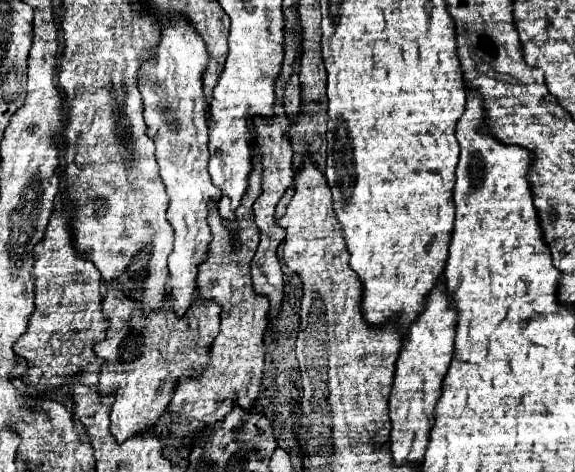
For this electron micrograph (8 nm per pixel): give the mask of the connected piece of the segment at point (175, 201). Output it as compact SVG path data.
M184 21L162 27L162 37L158 45L158 63L144 63L140 69L140 91L144 99L144 121L148 125L148 135L156 143L156 161L160 165L160 177L168 189L168 221L174 227L174 247L168 255L168 289L174 299L174 311L182 315L194 297L196 291L196 273L198 265L206 259L206 247L212 241L212 233L208 229L208 201L220 199L220 191L214 187L208 173L208 117L206 117L206 99L202 93L202 73L208 65L206 45L200 35L186 25Z

